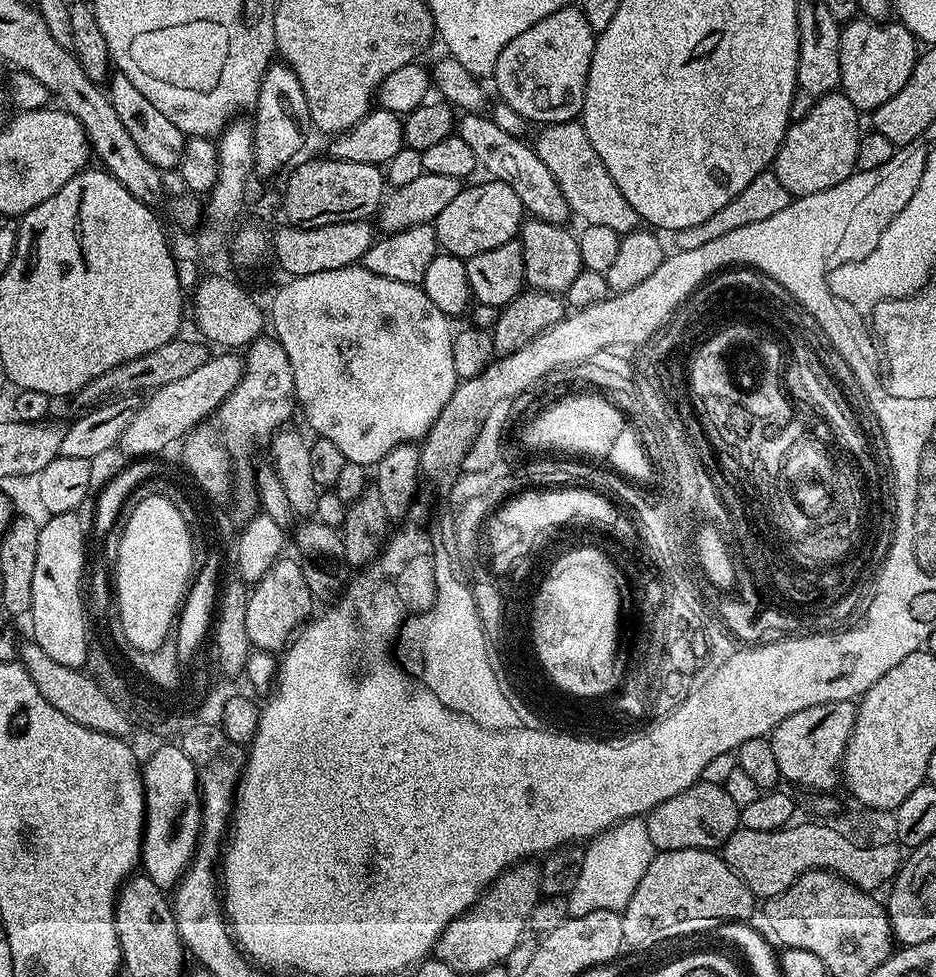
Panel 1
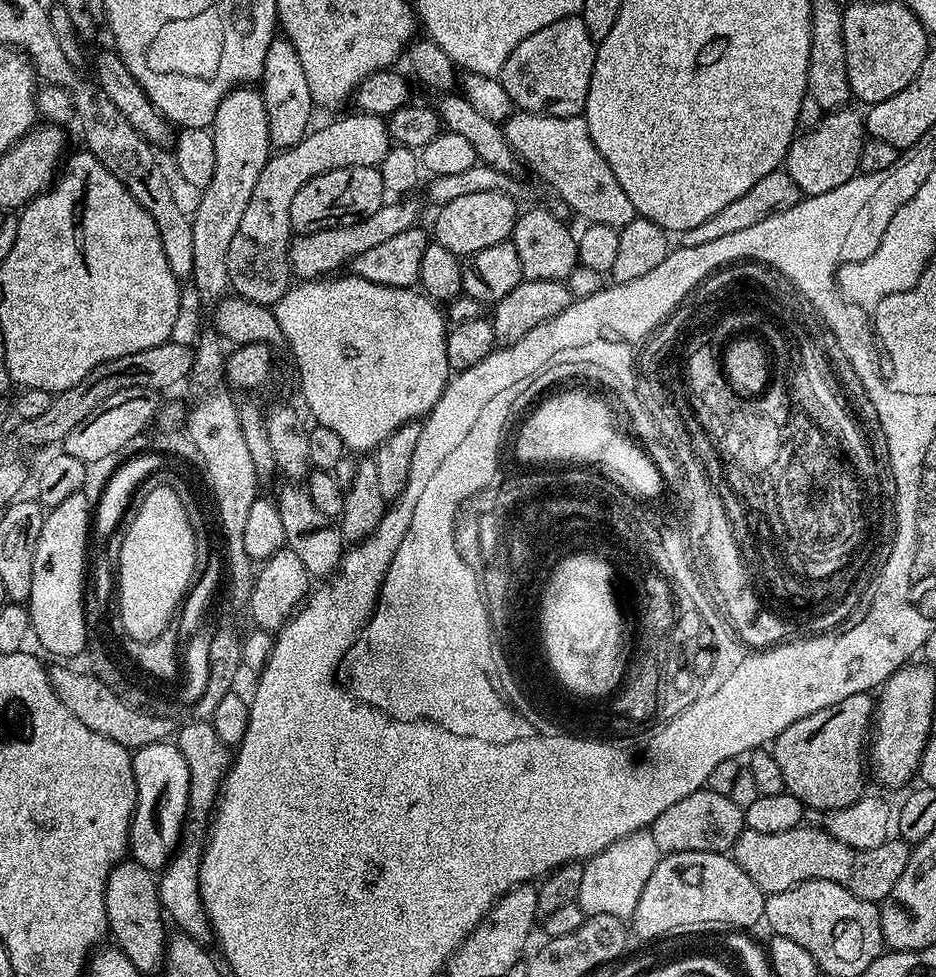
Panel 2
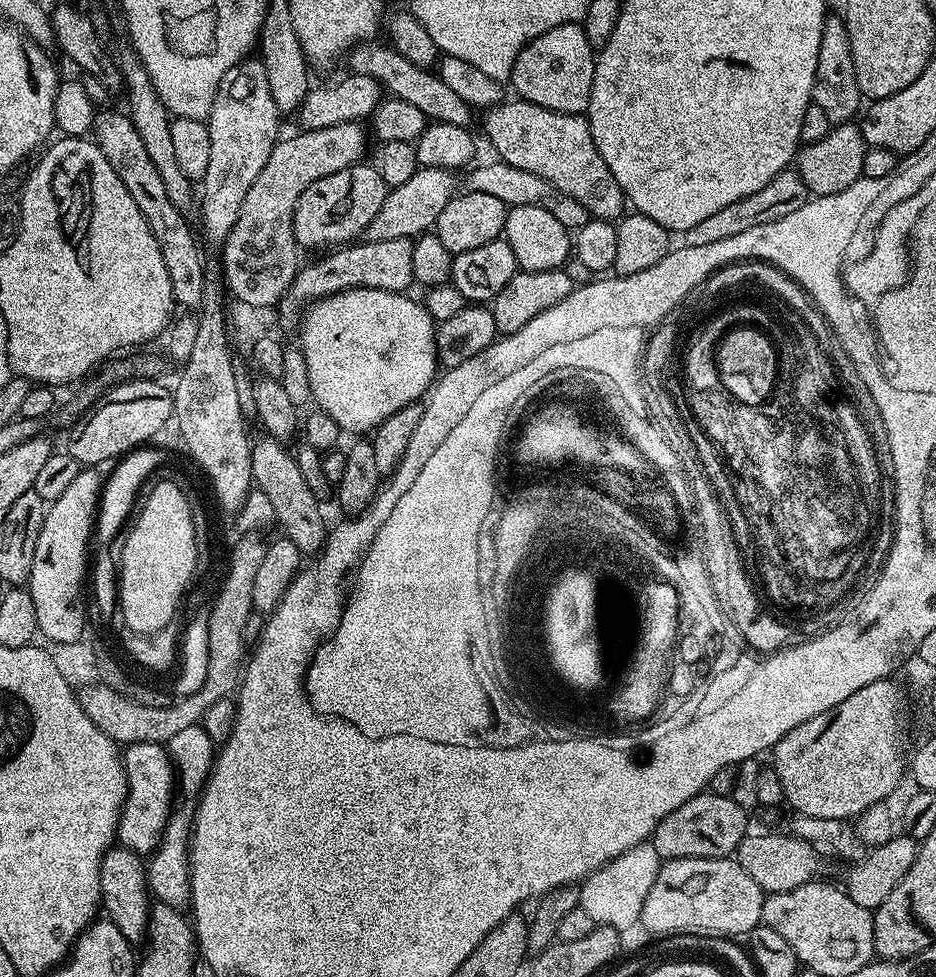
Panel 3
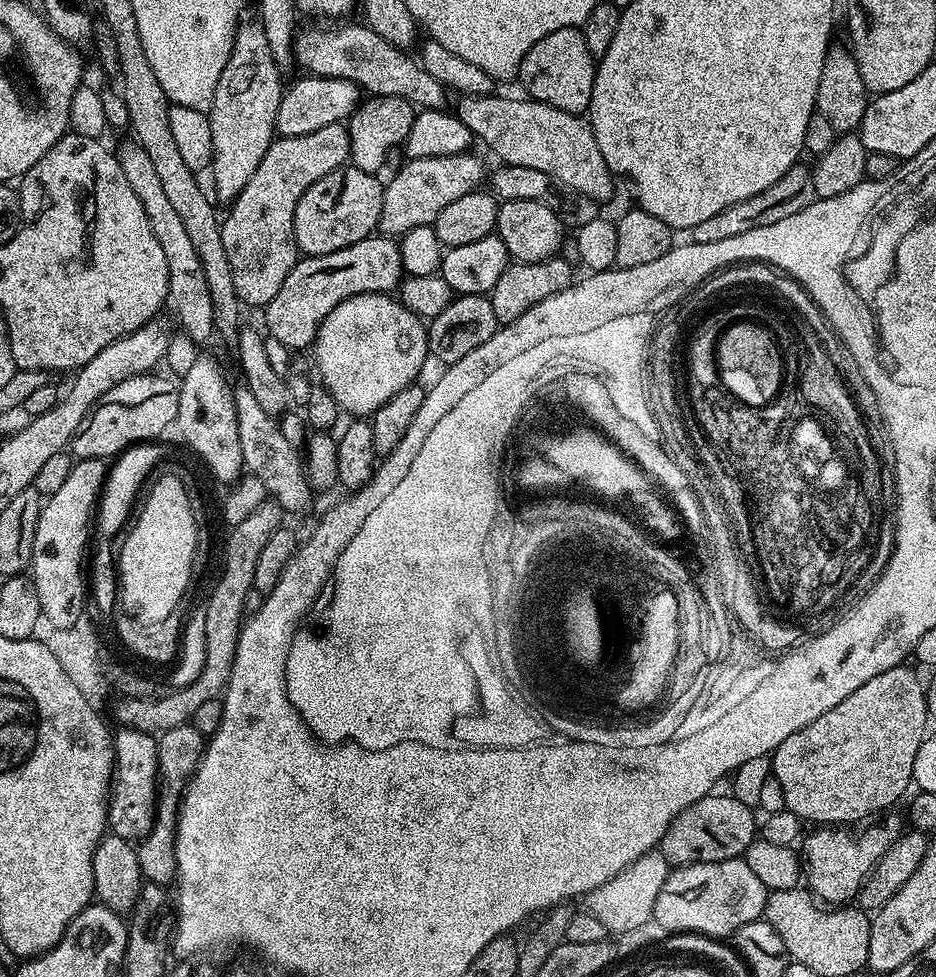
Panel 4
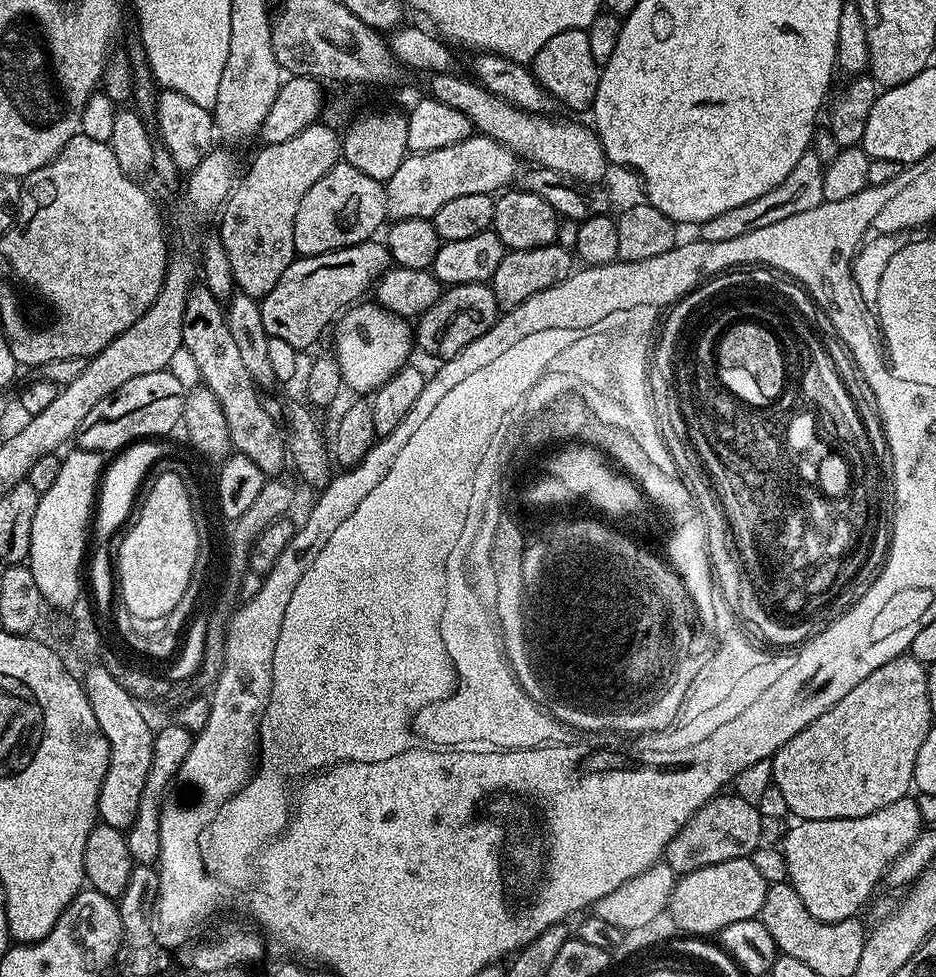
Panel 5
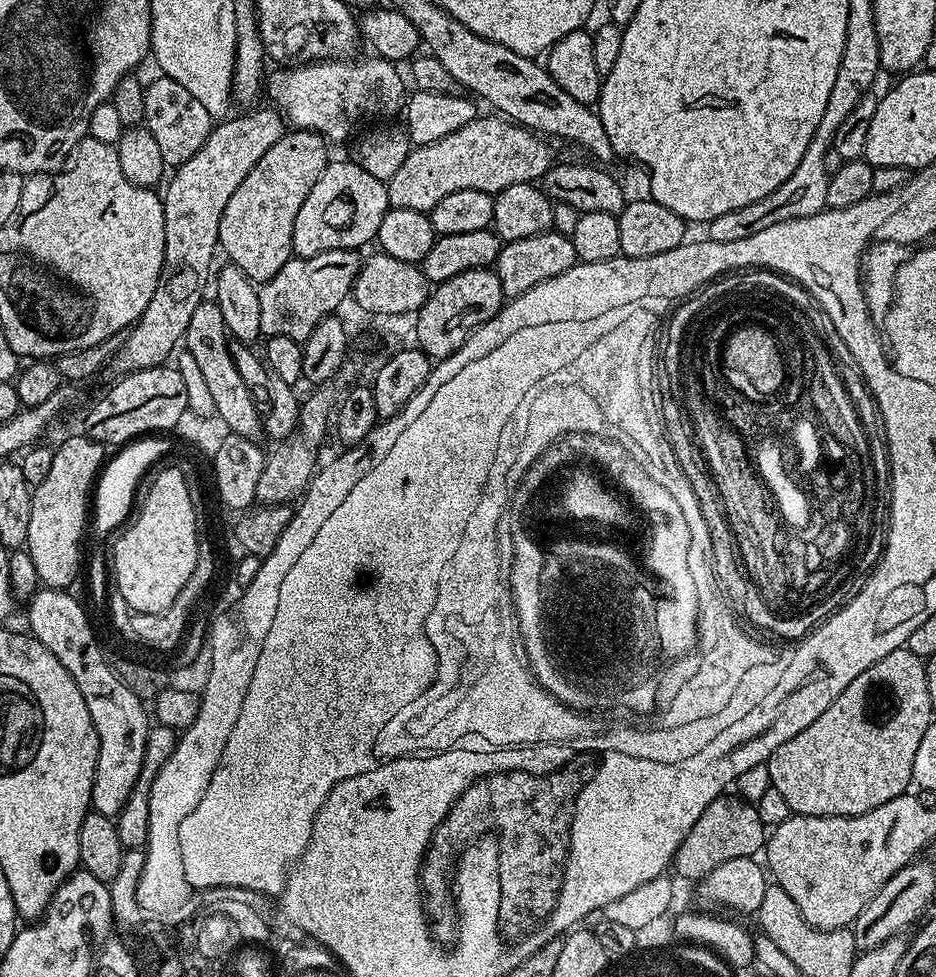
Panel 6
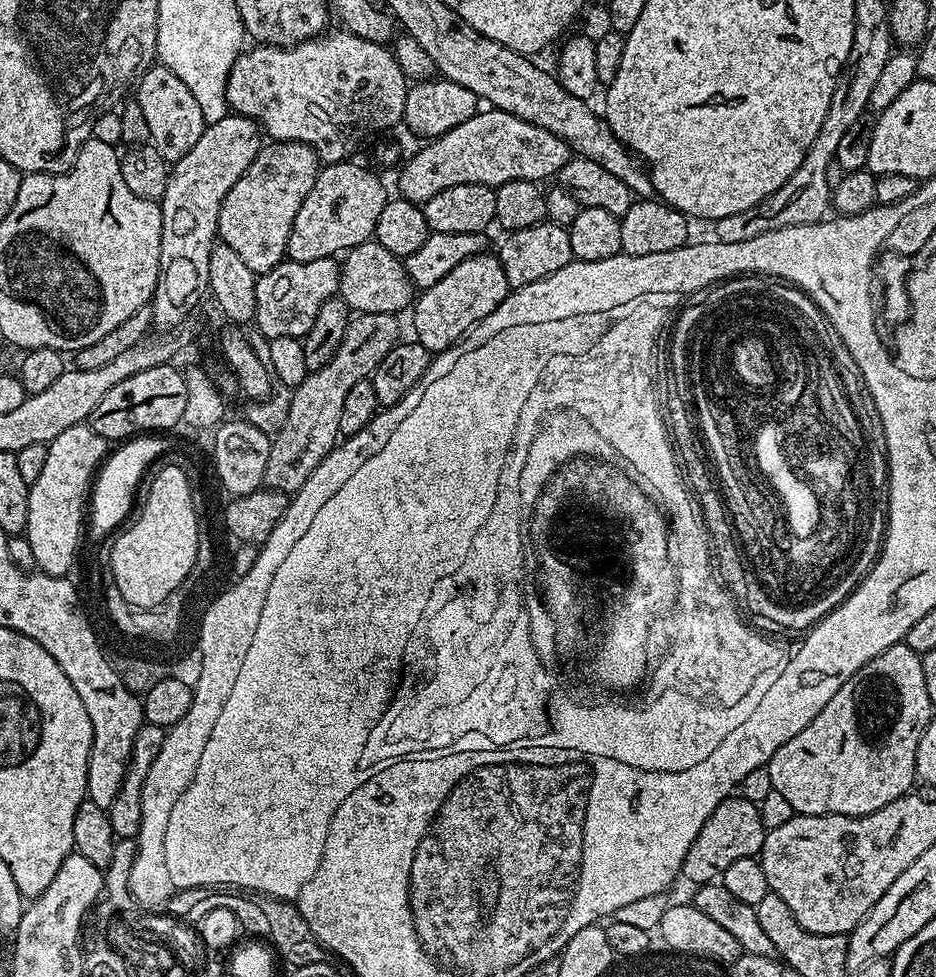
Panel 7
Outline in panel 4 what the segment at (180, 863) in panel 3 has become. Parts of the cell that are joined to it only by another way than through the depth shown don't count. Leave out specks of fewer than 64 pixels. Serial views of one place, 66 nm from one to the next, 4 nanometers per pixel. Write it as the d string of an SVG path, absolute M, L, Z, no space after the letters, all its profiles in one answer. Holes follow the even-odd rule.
M190 722L159 733L156 741L158 783L156 785L156 816L143 840L135 845L141 877L149 884L168 886L176 879L176 818L184 798L184 789L196 770L204 752L206 737Z

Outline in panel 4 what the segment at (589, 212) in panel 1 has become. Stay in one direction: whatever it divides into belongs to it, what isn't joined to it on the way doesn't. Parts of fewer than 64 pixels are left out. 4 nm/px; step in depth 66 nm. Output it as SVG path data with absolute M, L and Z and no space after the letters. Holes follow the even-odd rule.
M460 96L457 99L454 115L497 156L500 164L510 166L530 166L550 174L558 182L605 202L612 196L617 181L614 173L606 166L598 142L594 142L594 130L583 115L566 110L558 110L546 102L531 98L515 100L512 96ZM613 180L613 181L612 181Z

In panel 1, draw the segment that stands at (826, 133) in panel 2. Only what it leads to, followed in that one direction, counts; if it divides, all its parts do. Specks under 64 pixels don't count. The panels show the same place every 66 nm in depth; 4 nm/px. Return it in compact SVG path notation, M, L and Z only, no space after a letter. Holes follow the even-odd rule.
M837 90L819 97L800 121L789 123L774 161L774 171L778 182L786 186L793 198L830 190L830 186L838 186L838 182L857 171L858 142L862 135L860 120L861 113L857 112L850 98Z

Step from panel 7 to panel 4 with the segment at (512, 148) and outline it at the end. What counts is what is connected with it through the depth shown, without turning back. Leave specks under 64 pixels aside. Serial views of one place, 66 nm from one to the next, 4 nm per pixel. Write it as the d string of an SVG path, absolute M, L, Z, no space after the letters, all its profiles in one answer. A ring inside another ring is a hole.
M471 151L462 154L450 154L442 158L418 158L408 160L392 176L392 181L384 184L382 194L382 214L379 231L385 236L399 238L405 236L414 226L435 225L438 214L450 206L450 202L458 202L458 198L466 198L466 194L477 191L480 184L485 183L486 168Z

